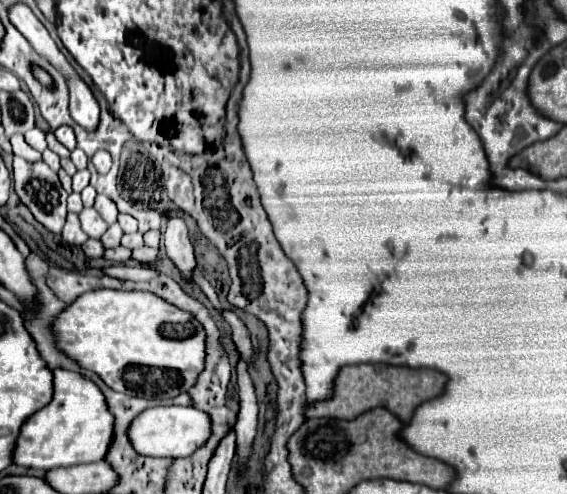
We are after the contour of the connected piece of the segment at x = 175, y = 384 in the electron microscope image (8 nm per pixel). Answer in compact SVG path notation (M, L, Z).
M103 289L83 293L71 305L67 305L57 315L57 319L53 319L51 329L57 339L57 349L73 359L81 369L97 373L113 391L145 399L169 399L185 393L193 385L193 381L197 381L197 373L201 373L201 365L205 359L203 327L197 325L197 321L193 321L189 313L145 291Z

